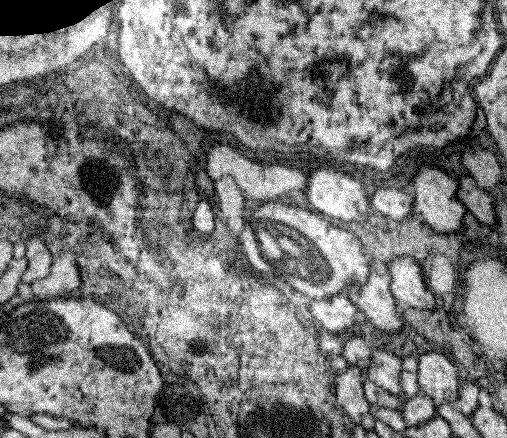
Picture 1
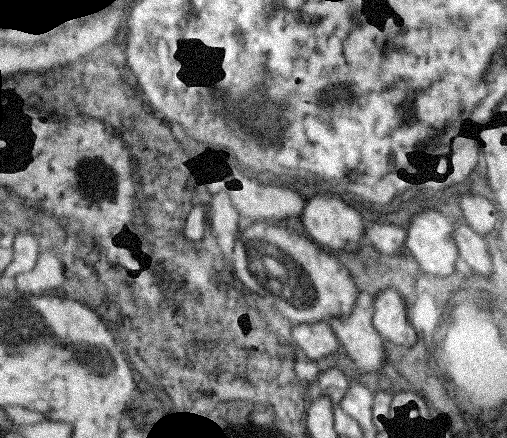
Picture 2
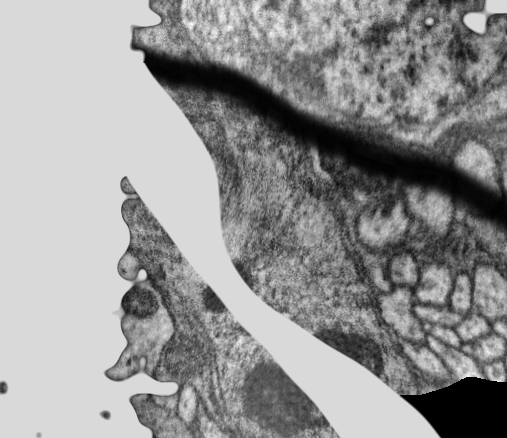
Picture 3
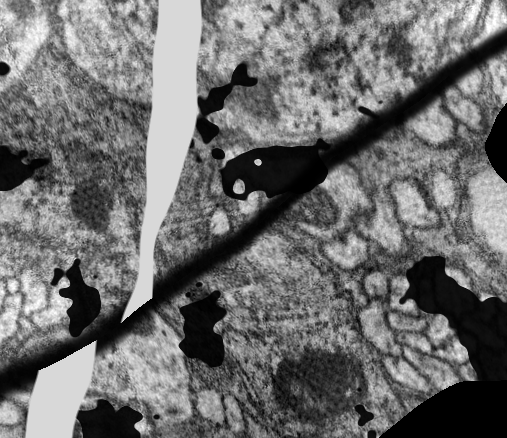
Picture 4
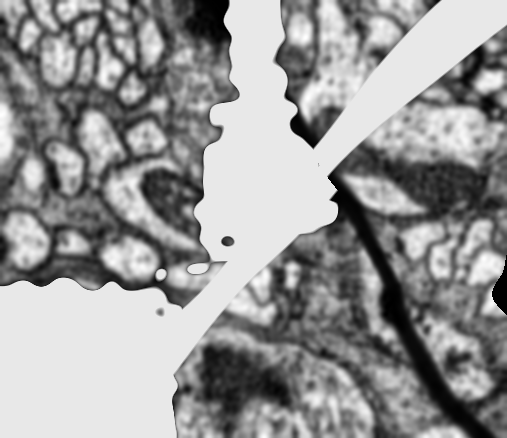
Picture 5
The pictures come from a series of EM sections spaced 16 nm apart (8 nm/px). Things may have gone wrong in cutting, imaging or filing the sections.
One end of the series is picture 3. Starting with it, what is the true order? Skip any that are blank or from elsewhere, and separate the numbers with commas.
3, 4, 1, 2, 5

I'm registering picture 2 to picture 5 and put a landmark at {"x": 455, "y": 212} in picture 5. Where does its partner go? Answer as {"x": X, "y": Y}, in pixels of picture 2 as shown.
{"x": 5, "y": 299}

